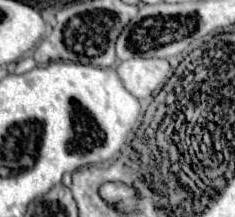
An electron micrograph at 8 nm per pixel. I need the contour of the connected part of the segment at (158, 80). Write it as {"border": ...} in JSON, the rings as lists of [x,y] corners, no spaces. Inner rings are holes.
{"border":[[[128,59],[118,65],[118,75],[134,97],[148,99],[170,79],[170,63],[166,59]]]}

